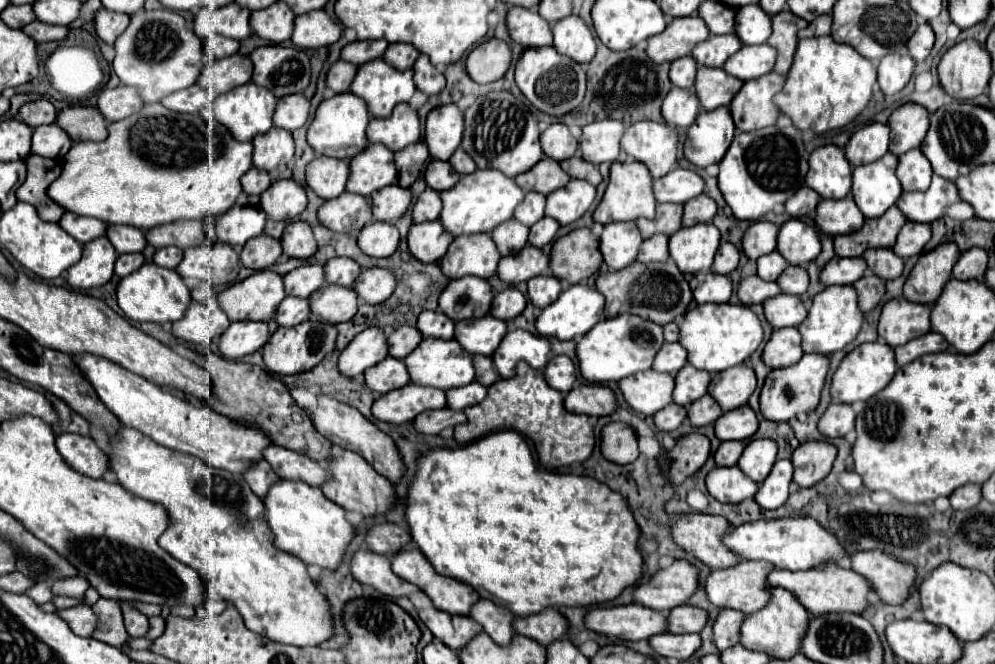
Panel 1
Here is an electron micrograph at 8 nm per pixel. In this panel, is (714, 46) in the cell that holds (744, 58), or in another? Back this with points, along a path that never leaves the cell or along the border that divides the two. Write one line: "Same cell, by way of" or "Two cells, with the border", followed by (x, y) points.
Two cells, with the border (723, 69), (724, 64), (728, 61), (728, 58), (731, 58), (732, 54), (736, 54), (736, 52), (740, 50), (740, 48), (742, 48), (743, 45)

